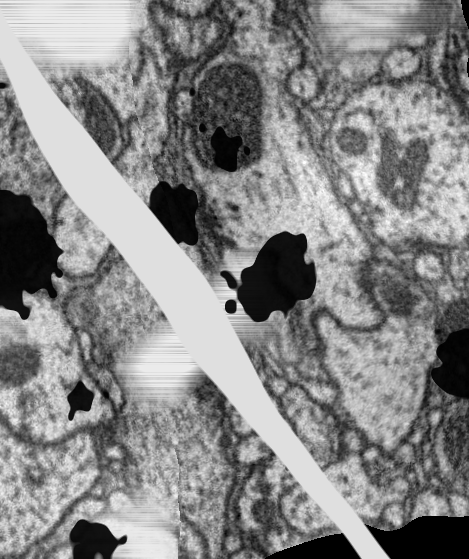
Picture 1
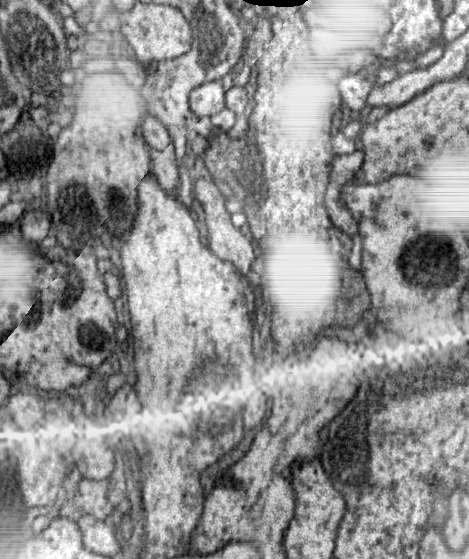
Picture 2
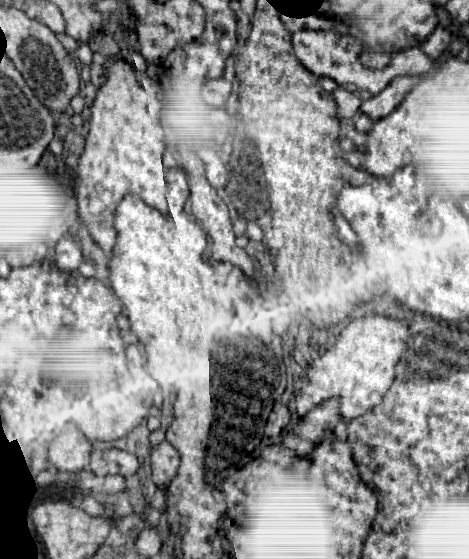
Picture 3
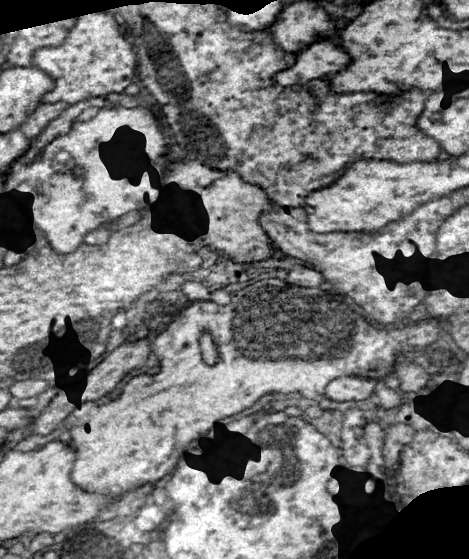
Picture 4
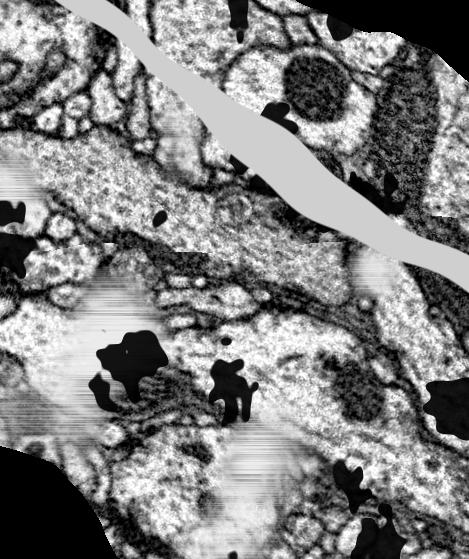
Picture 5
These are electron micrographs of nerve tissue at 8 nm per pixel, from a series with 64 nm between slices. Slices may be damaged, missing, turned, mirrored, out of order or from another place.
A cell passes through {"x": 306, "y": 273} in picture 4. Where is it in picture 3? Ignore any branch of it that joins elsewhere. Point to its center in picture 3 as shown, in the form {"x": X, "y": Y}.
{"x": 279, "y": 419}

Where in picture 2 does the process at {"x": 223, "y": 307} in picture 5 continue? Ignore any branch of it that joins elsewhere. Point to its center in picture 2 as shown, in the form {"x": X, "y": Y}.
{"x": 228, "y": 242}

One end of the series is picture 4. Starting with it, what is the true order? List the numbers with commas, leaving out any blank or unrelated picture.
4, 3, 1, 2, 5

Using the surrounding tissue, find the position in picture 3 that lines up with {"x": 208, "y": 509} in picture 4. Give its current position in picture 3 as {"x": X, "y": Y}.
{"x": 63, "y": 313}

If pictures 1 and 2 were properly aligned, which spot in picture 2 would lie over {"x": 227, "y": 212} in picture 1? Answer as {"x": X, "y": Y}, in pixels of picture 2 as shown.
{"x": 233, "y": 298}

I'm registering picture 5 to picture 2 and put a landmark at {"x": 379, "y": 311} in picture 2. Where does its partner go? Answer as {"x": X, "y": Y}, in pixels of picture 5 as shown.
{"x": 337, "y": 153}

